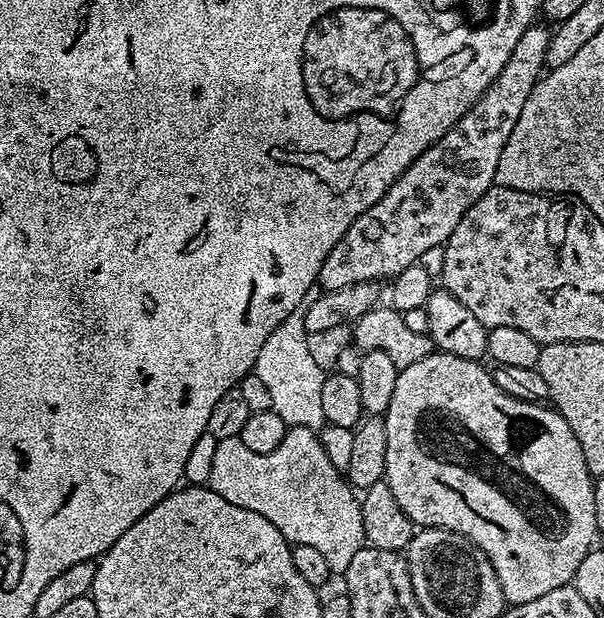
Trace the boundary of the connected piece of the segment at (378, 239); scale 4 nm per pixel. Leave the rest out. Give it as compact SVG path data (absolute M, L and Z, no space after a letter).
M532 25L520 33L512 57L508 57L496 81L488 85L472 109L440 141L424 149L372 209L352 221L348 233L336 241L320 269L318 283L323 288L338 290L356 282L393 280L408 265L419 262L421 255L433 247L441 248L452 229L460 225L460 217L488 188L495 186L500 153L504 153L504 145L508 145L508 137L512 137L512 129L520 121L528 93L532 93L546 67L551 28L538 26Z

